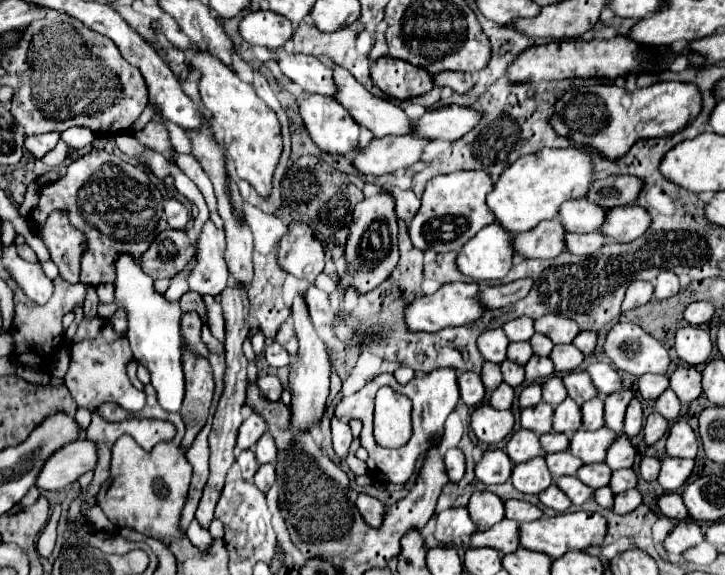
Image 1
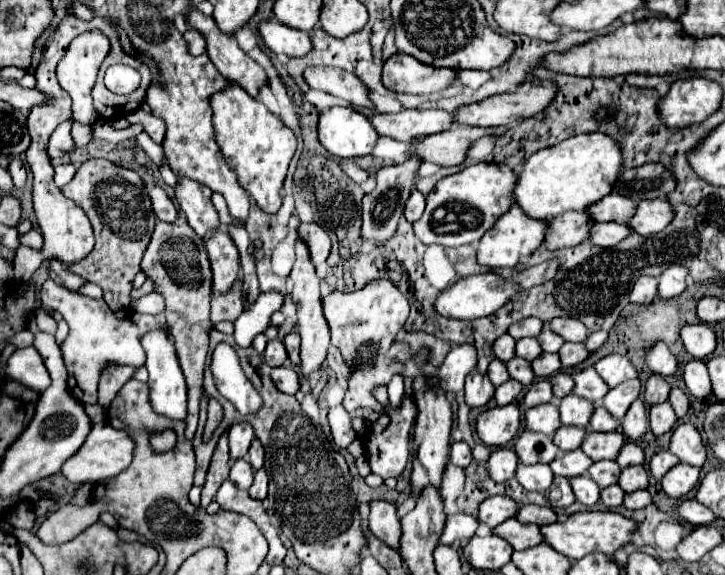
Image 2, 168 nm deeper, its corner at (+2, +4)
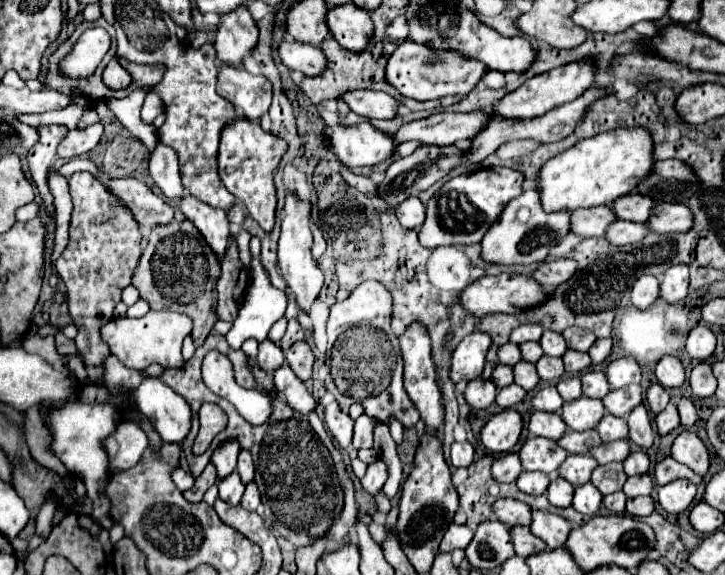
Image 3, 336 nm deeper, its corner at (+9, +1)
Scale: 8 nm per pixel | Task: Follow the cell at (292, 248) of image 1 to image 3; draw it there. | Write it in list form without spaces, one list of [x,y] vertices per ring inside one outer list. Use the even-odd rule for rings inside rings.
[[[312,225],[312,233],[314,233],[314,245],[312,245],[312,255],[314,255],[314,259],[318,259],[324,251],[326,251],[326,241],[324,241],[324,237],[322,237],[322,231],[316,227],[316,225]]]

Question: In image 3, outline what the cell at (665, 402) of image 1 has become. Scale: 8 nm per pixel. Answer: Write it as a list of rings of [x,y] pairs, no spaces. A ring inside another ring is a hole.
[[[682,397],[682,399],[678,399],[676,407],[678,407],[678,413],[680,413],[680,423],[682,423],[682,427],[692,427],[692,425],[696,423],[696,419],[698,419],[692,401],[690,401],[688,397]]]

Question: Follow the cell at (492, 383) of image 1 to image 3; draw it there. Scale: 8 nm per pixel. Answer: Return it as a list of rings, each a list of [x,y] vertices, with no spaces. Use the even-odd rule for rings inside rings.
[[[496,365],[494,371],[492,371],[492,381],[494,381],[494,385],[496,385],[498,389],[510,385],[510,383],[514,381],[514,377],[512,377],[512,369],[506,367],[506,365]]]

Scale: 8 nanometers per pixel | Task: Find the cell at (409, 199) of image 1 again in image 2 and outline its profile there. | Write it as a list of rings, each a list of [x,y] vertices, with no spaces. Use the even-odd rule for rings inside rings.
[[[413,190],[409,202],[405,204],[405,218],[409,222],[415,222],[415,220],[421,218],[423,210],[425,210],[425,196],[419,190]]]

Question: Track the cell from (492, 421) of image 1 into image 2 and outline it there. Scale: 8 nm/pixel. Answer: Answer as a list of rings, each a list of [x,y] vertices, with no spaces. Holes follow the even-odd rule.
[[[515,404],[497,406],[483,412],[477,418],[477,436],[489,448],[501,448],[509,444],[521,426],[521,412]]]

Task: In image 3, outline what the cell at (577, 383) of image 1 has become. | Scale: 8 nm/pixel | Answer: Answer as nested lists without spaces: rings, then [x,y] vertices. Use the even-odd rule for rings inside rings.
[[[588,371],[582,373],[582,395],[592,397],[592,399],[604,399],[606,393],[610,391],[610,385],[604,377],[602,371]]]

